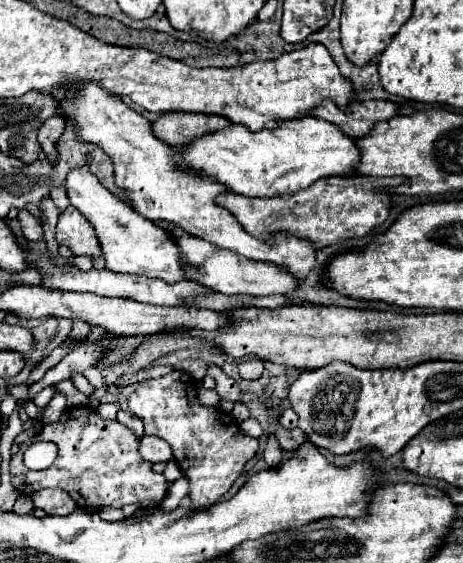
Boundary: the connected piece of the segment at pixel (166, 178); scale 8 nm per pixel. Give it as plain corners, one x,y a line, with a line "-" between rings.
85,82
77,90
69,90
65,98
59,100
57,116
71,120
75,126
75,138
79,142
91,142
113,160
115,184
127,192
127,200
135,212
149,220
165,220
185,228
189,234
205,238
215,246
227,248
235,254
241,254
255,262
271,262
285,268
295,278
305,278
315,266
315,248
307,240
295,236
279,234
275,244
259,242
249,236
243,226
229,214
229,210
217,206
213,200
221,192
227,192
225,186
209,180
197,178
195,172
179,170
173,166
173,150
169,144
155,138
147,118
133,112
121,98
101,90
95,82

